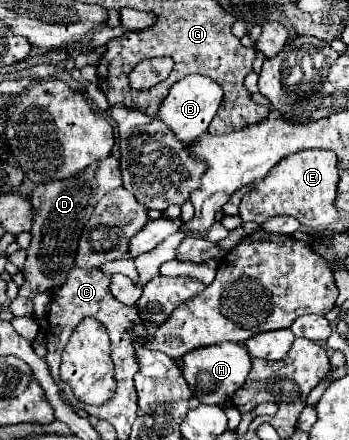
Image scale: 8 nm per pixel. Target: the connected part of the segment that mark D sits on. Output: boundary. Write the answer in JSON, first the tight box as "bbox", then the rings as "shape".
{"bbox":[19,155,123,299],"shape":[[[109,155],[101,163],[95,163],[93,167],[87,167],[83,177],[71,177],[55,183],[37,185],[37,189],[31,195],[31,203],[37,209],[37,215],[31,229],[33,239],[27,247],[27,261],[23,267],[25,283],[19,287],[21,297],[33,299],[37,293],[43,293],[51,287],[59,287],[67,279],[67,271],[75,267],[79,235],[85,223],[89,221],[95,205],[105,193],[121,185],[123,179],[119,171],[119,161],[113,155]]]}

